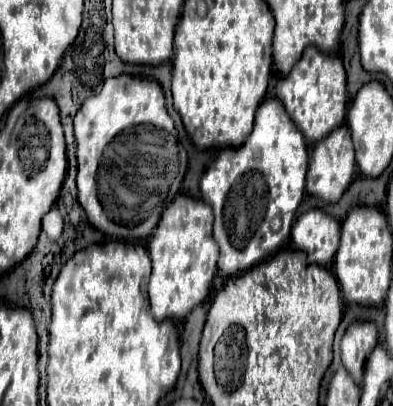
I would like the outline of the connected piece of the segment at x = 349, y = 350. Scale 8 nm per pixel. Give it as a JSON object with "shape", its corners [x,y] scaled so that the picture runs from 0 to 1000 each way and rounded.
{"shape":[[[903,791],[883,805],[868,835],[868,889],[898,938],[919,948],[924,909],[939,869],[959,850],[959,805],[949,791]]]}

